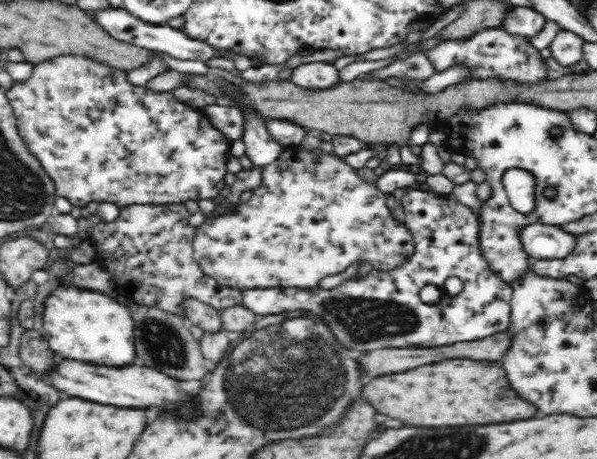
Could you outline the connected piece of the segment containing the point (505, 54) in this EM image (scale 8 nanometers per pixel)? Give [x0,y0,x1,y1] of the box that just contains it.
[426,28,548,83]

